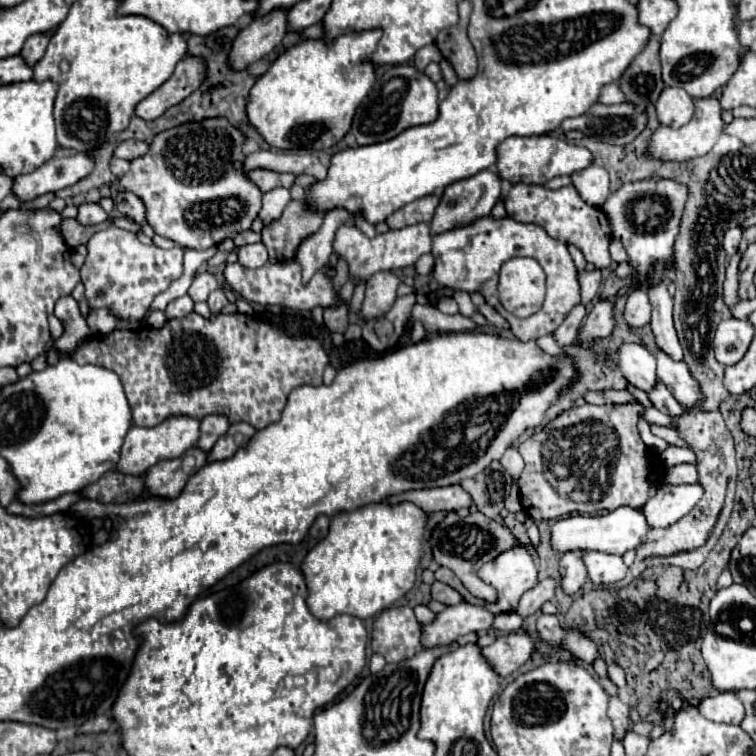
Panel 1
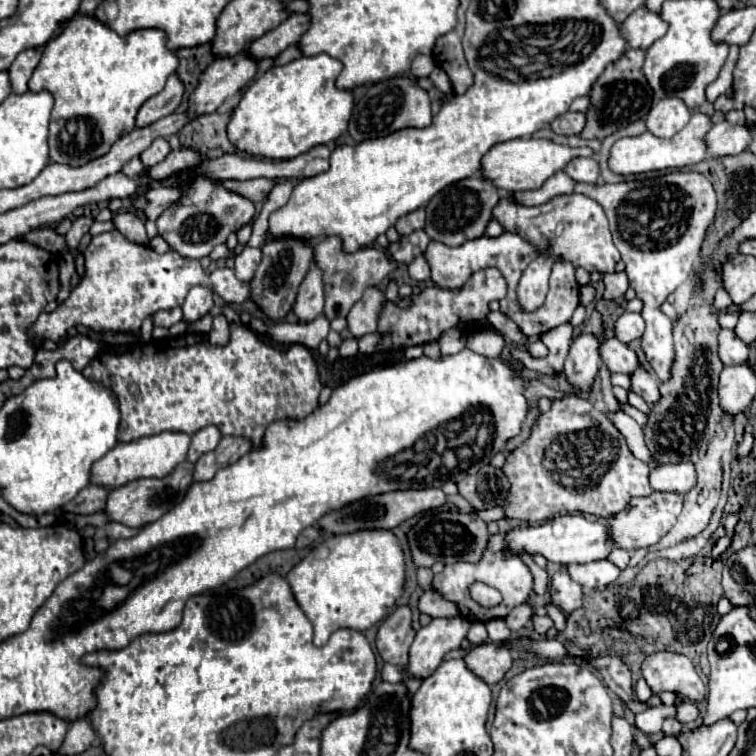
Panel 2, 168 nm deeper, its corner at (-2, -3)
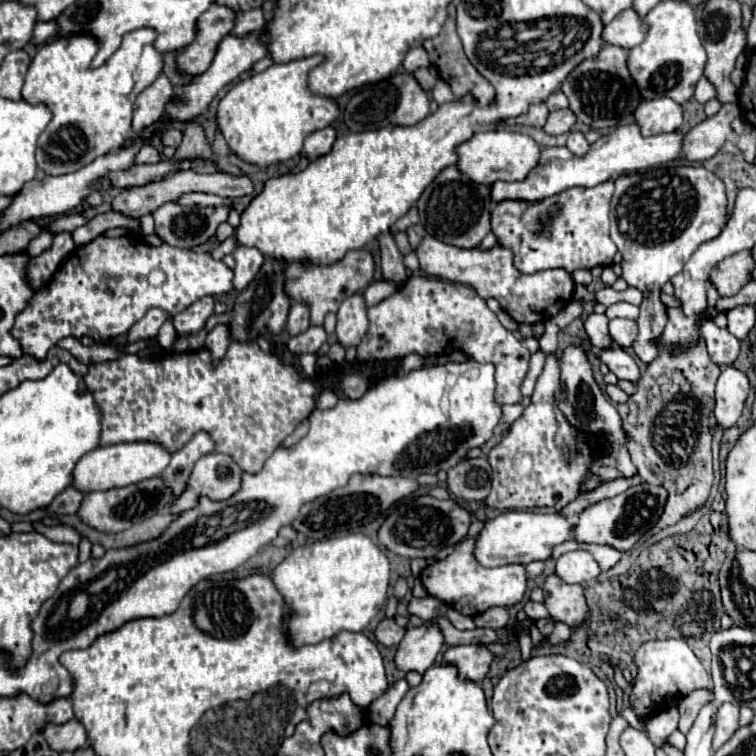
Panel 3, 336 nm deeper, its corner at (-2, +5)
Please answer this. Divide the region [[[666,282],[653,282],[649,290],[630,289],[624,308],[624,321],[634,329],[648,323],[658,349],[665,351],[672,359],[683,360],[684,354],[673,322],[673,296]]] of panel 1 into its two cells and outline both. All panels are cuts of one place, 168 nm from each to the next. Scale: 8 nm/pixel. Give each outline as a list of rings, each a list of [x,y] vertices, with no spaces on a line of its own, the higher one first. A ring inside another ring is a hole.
[[[653,282],[647,290],[652,307],[650,326],[658,349],[665,351],[672,359],[683,360],[684,354],[673,322],[673,296],[666,282]]]
[[[640,288],[630,289],[624,308],[624,321],[634,329],[644,327],[650,322],[652,307],[647,295],[647,290]]]

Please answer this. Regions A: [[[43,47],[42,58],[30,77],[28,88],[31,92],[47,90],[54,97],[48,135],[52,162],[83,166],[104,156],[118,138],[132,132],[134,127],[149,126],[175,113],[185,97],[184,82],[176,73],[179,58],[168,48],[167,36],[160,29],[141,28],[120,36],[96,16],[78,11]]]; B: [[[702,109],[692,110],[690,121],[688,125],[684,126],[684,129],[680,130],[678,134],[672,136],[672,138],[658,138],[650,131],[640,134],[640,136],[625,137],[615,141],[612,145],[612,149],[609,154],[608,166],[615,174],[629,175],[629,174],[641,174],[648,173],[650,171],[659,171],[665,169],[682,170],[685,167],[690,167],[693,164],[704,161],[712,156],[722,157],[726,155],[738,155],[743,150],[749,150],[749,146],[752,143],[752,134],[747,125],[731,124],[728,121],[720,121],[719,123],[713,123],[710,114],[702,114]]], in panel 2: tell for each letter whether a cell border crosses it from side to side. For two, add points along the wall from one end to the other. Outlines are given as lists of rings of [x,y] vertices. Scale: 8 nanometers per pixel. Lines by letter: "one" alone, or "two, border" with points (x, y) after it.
A: two, border (175, 73), (173, 72), (167, 78), (163, 87), (137, 110), (134, 118), (135, 126)
B: two, border (713, 123), (704, 139), (709, 155)

